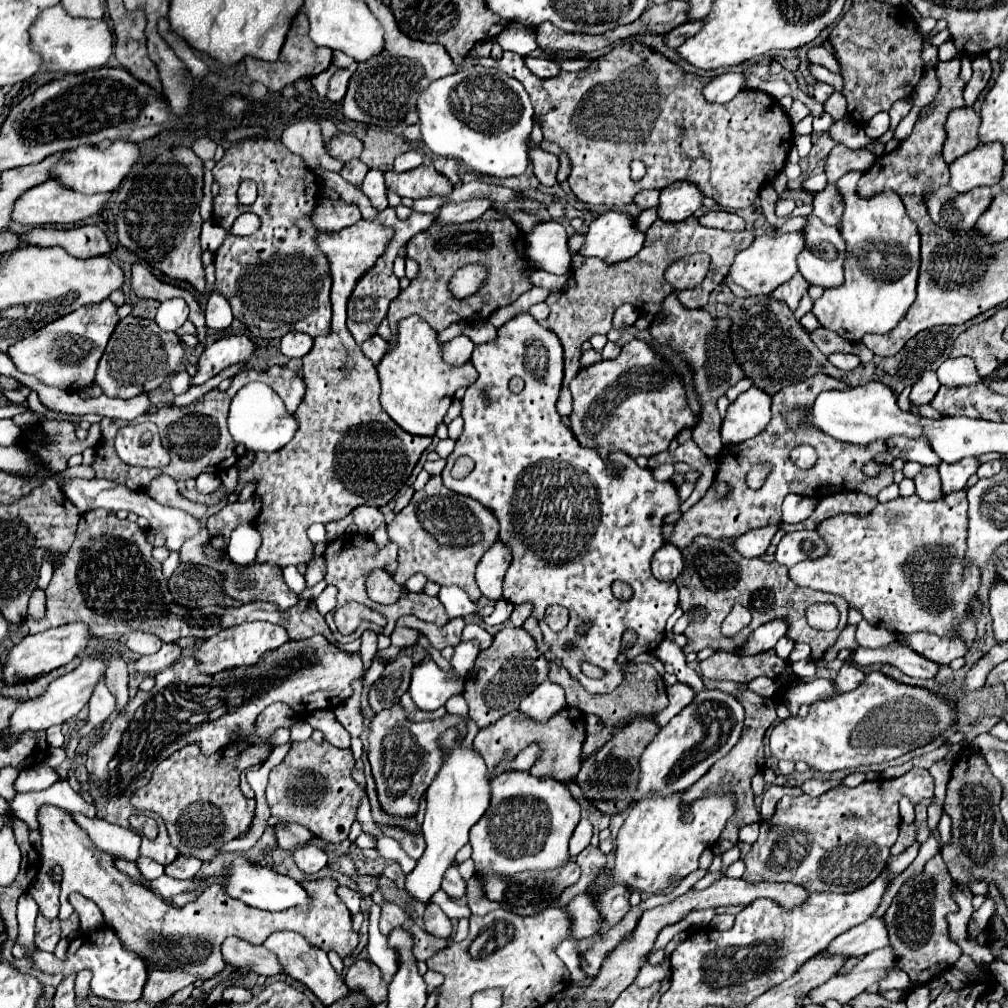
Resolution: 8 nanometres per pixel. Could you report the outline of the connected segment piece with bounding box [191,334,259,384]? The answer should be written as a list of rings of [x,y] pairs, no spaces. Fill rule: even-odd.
[[[231,334],[219,338],[203,350],[197,366],[197,376],[191,378],[191,384],[205,384],[209,378],[213,378],[215,374],[233,364],[251,362],[253,358],[257,358],[257,350],[259,346],[249,336]]]

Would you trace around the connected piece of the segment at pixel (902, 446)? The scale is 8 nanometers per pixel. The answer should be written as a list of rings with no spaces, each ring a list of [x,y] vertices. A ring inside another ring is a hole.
[[[897,436],[897,438],[889,438],[887,446],[893,456],[901,456],[905,460],[915,460],[915,462],[921,462],[923,466],[939,466],[941,464],[941,458],[937,458],[937,454],[933,454],[933,450],[925,438],[909,440],[909,438]]]

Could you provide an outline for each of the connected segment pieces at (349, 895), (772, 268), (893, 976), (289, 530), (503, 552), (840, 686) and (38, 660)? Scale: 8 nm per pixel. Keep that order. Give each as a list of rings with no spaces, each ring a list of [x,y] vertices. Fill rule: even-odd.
[[[339,886],[339,898],[345,902],[345,906],[349,908],[351,914],[361,912],[361,900],[363,900],[363,898],[361,898],[359,892],[355,892],[355,890],[347,888],[347,886]]]
[[[801,230],[773,234],[773,236],[767,236],[767,234],[757,236],[747,250],[735,256],[735,262],[729,274],[725,276],[725,282],[731,288],[731,292],[739,298],[771,294],[779,284],[793,278],[793,274],[797,272],[797,254],[801,254],[803,248],[805,248],[805,236]]]
[[[893,970],[893,972],[887,974],[887,976],[889,976],[889,978],[883,978],[883,980],[879,982],[879,988],[881,988],[883,992],[887,992],[887,990],[895,990],[895,988],[899,988],[899,990],[907,990],[907,988],[913,986],[909,974],[903,972],[903,970]]]
[[[359,220],[357,224],[341,230],[341,232],[317,232],[315,242],[321,252],[327,256],[331,266],[331,302],[333,302],[333,322],[331,332],[327,336],[315,338],[313,350],[303,358],[303,382],[307,386],[305,398],[293,414],[299,422],[297,434],[293,440],[273,454],[257,452],[255,460],[249,468],[237,468],[239,480],[233,492],[245,488],[247,482],[255,482],[255,496],[261,498],[261,512],[253,520],[253,526],[259,530],[263,544],[257,552],[257,562],[273,562],[277,566],[301,564],[309,562],[315,552],[315,544],[307,538],[307,528],[315,522],[333,522],[345,518],[353,508],[365,506],[387,506],[401,486],[411,476],[421,452],[431,444],[431,438],[407,434],[397,426],[389,414],[379,404],[379,380],[373,362],[369,362],[353,336],[347,330],[347,298],[353,292],[355,282],[375,264],[375,260],[383,254],[387,242],[391,240],[393,230],[375,222]]]
[[[501,542],[493,544],[491,550],[487,554],[483,554],[483,558],[479,560],[479,566],[477,566],[477,584],[485,598],[489,598],[489,600],[501,598],[503,576],[505,576],[505,570],[509,568],[509,564],[511,564],[509,548]]]
[[[845,664],[839,670],[839,674],[835,678],[835,684],[837,684],[837,690],[839,692],[849,692],[849,690],[855,690],[863,682],[863,678],[865,678],[865,672],[863,670],[859,670],[853,664]]]
[[[71,622],[71,624],[59,626],[59,628],[49,628],[39,634],[31,634],[9,650],[9,658],[3,666],[3,682],[15,684],[21,680],[29,680],[29,678],[37,678],[41,674],[47,674],[59,666],[65,666],[77,654],[85,652],[87,646],[91,644],[91,640],[93,640],[93,636],[83,622]]]

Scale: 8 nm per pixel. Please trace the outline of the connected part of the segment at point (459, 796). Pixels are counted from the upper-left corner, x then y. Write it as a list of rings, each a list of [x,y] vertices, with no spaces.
[[[453,730],[443,734],[441,748],[447,752],[447,760],[427,788],[427,812],[421,826],[427,848],[417,860],[413,872],[405,876],[405,890],[411,902],[429,902],[429,898],[441,888],[447,868],[455,864],[455,854],[469,842],[469,830],[485,814],[491,796],[487,766],[479,752],[473,748],[463,748],[461,742],[457,742],[457,734]]]

